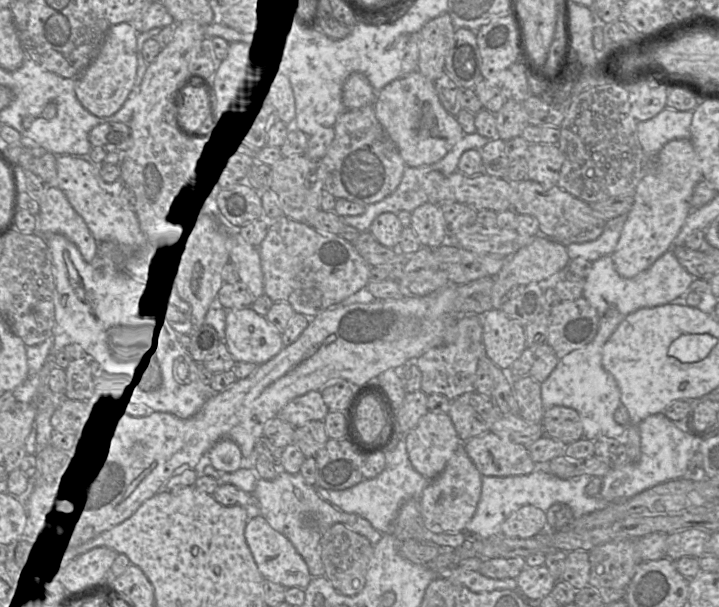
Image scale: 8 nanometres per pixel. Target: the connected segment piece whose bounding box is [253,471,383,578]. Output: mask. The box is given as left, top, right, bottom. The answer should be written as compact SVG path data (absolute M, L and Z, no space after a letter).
M281 471L273 480L259 478L253 495L259 505L261 515L274 530L283 534L292 543L314 578L324 576L320 539L334 524L343 524L348 529L366 537L373 545L383 536L367 519L357 514L343 512L322 500L315 491L315 487L308 485L300 474Z

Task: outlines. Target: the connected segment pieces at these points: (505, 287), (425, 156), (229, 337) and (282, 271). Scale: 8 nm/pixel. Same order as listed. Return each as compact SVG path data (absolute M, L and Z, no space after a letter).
M543 235L536 236L530 244L522 247L509 257L502 269L493 277L493 308L500 307L504 300L504 295L513 286L547 282L546 280L563 277L563 273L567 270L570 260L565 245Z
M419 71L411 72L385 86L378 92L372 107L406 166L419 167L438 162L465 135L456 117L449 114L441 104L434 81Z
M251 307L227 310L223 342L237 362L258 365L284 347L281 332Z
M283 216L276 222L269 222L269 228L259 246L262 271L264 274L264 294L274 303L289 303L295 313L309 318L343 302L351 295L366 289L371 266L355 248L354 244L338 234L325 234L311 225Z

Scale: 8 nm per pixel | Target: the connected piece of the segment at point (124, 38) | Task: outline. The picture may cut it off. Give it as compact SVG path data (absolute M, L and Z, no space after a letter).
M130 23L111 25L102 46L87 69L75 79L75 94L82 106L97 117L109 117L123 106L135 85L138 66L138 32Z

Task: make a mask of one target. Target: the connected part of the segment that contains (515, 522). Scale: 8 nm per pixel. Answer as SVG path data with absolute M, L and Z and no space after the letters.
M524 506L508 516L501 525L501 535L532 538L546 530L546 514L534 506Z

